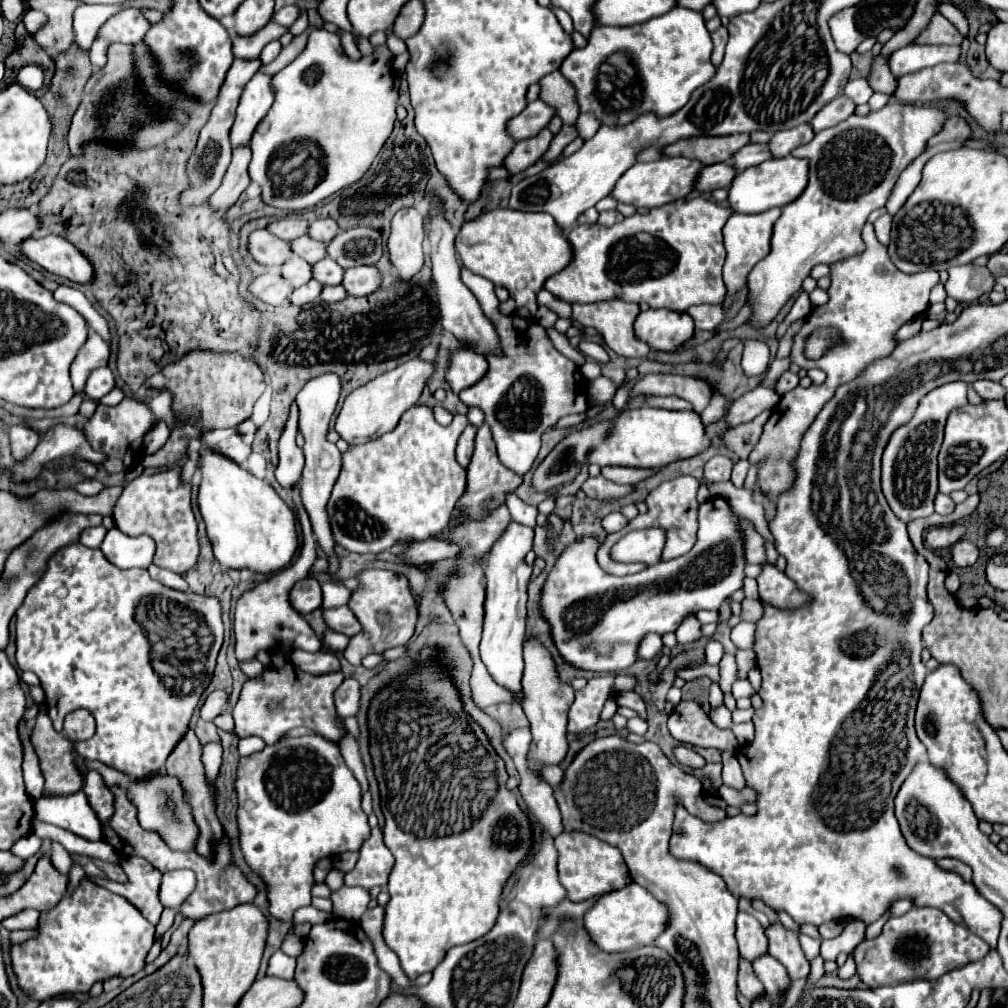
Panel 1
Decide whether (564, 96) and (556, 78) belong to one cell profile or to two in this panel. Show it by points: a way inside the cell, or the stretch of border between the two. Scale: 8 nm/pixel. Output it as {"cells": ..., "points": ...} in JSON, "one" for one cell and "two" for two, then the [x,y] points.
{"cells":"one","points":[[556,87]]}

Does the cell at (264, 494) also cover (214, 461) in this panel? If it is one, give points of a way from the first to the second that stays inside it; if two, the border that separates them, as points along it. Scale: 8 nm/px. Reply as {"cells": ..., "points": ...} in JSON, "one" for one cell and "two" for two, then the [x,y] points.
{"cells":"one","points":[[237,484]]}

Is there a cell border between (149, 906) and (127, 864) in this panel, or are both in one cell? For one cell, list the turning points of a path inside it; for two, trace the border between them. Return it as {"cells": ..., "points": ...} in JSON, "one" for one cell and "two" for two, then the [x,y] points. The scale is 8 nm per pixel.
{"cells":"one","points":[[151,901]]}

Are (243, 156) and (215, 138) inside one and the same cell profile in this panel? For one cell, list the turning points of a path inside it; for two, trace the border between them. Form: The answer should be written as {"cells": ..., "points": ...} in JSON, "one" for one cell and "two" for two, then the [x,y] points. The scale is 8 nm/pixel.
{"cells":"two","points":[[208,202],[211,195],[221,186],[223,177],[232,159],[232,150]]}

